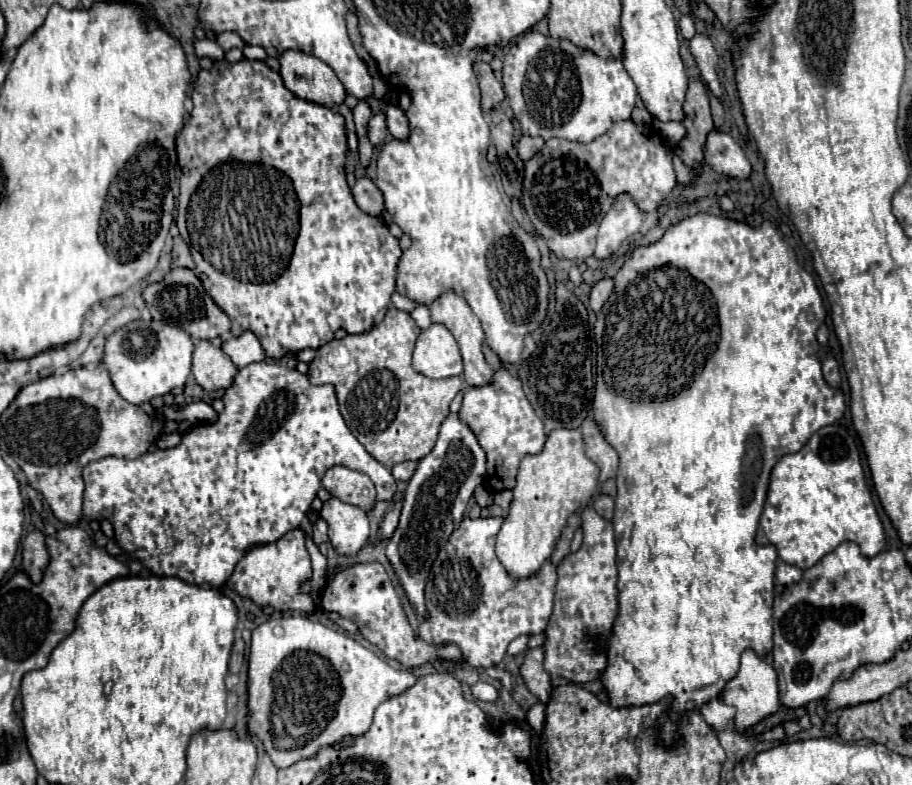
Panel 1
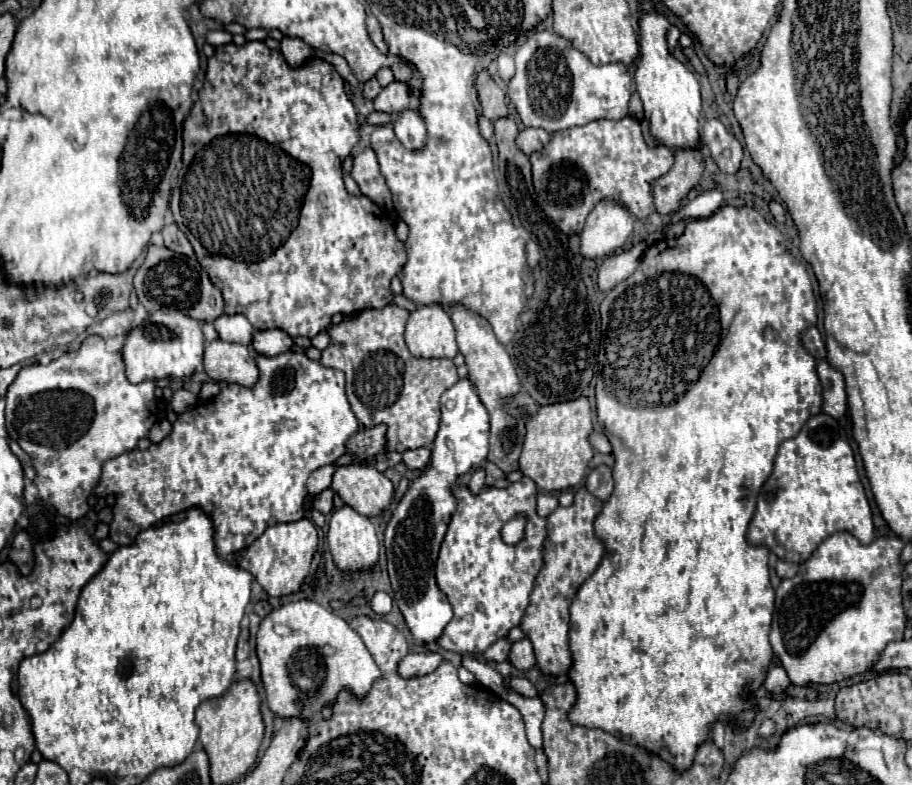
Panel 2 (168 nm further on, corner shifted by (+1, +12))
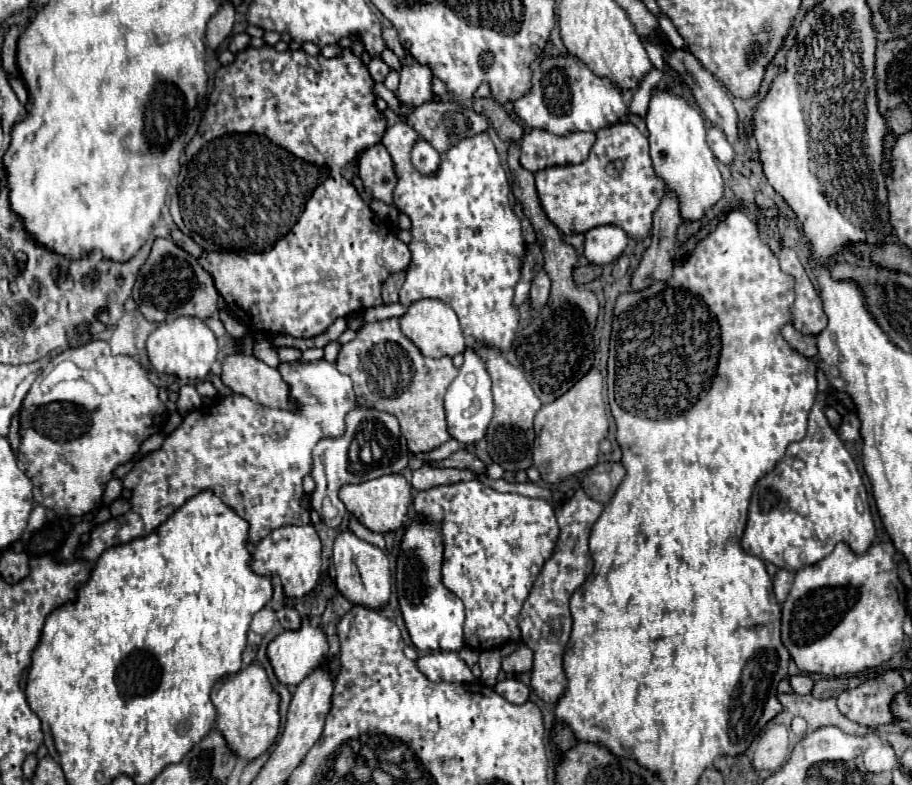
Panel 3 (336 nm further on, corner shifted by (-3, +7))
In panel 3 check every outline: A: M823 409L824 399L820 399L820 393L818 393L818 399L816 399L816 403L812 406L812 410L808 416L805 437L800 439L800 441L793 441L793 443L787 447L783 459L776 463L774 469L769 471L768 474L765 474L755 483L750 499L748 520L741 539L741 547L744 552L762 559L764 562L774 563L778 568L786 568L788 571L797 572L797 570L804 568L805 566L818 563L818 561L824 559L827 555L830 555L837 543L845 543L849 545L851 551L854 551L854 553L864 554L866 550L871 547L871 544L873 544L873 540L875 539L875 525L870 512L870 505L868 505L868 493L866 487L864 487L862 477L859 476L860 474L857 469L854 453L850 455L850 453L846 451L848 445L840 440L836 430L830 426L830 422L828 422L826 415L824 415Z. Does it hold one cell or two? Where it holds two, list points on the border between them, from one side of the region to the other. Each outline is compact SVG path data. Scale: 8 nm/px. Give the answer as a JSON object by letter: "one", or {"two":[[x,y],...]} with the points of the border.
{"A":"one"}

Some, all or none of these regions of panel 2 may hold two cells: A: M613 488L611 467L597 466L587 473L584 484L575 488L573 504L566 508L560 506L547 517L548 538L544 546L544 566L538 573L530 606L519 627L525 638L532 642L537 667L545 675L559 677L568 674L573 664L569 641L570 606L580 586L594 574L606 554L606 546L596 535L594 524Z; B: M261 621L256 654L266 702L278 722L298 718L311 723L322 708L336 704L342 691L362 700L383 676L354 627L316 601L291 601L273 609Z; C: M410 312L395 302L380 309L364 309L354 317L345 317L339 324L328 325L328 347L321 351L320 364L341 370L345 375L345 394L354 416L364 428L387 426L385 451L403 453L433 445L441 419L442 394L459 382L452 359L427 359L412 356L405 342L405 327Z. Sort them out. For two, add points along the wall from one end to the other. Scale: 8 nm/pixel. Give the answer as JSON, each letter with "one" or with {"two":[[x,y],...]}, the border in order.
{"A":{"two":[[584,484],[593,494],[603,503]]},"B":"one","C":"one"}

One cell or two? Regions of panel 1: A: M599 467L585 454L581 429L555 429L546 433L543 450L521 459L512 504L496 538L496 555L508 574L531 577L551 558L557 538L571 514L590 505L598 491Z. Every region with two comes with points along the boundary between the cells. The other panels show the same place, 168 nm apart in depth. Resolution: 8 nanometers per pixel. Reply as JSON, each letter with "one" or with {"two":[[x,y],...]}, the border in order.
{"A":"one"}

